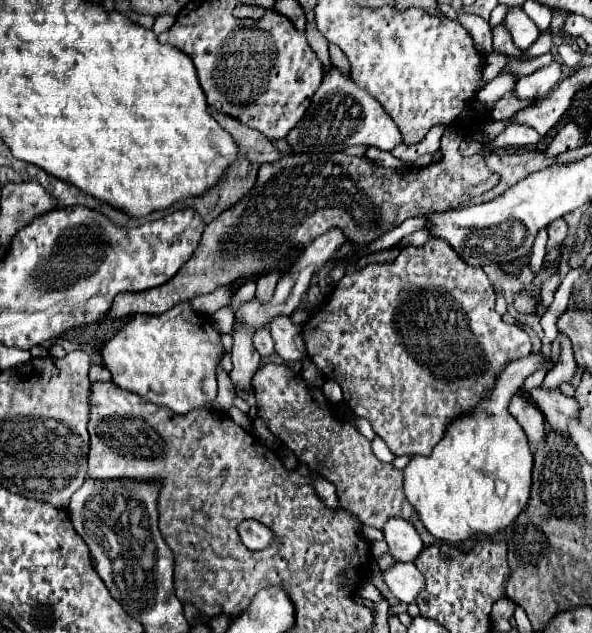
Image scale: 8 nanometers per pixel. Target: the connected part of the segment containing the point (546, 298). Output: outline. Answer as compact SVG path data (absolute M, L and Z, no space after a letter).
M556 273L552 279L548 279L548 281L540 287L540 303L542 303L544 307L548 307L548 305L552 303L554 291L558 289L558 285L560 285L560 279L558 279L558 273Z

